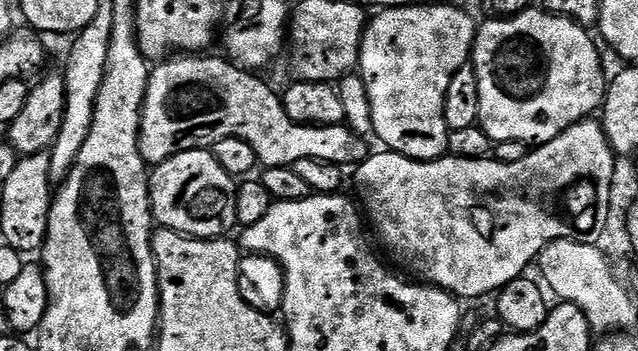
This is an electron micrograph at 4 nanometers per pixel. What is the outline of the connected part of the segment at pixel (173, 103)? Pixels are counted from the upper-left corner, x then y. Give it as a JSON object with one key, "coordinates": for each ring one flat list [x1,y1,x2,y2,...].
{"coordinates":[[180,54,175,58,169,58,163,62,157,63,151,69,148,77,148,89,146,90,146,98,144,99,144,109,140,115,140,153,144,159,144,163,149,166,155,166,166,162,166,158,174,158,174,154,182,154,186,150,198,150,203,148,210,150,218,142,222,142,222,138,242,138,242,142,249,144,254,149,257,161,264,168,290,168,294,162,302,162,303,160,321,160,322,162,330,162,341,166,358,166,363,160,368,159,370,155,369,141,365,137,354,134,354,130,350,130,348,125,335,124,334,126,310,126,309,124,299,124,290,118,290,114,286,114,284,109,284,101,275,92,270,85,264,80,259,80,259,75,253,74,249,69,240,67,239,64,231,59,223,58,219,60,216,56,208,56,212,54]]}

